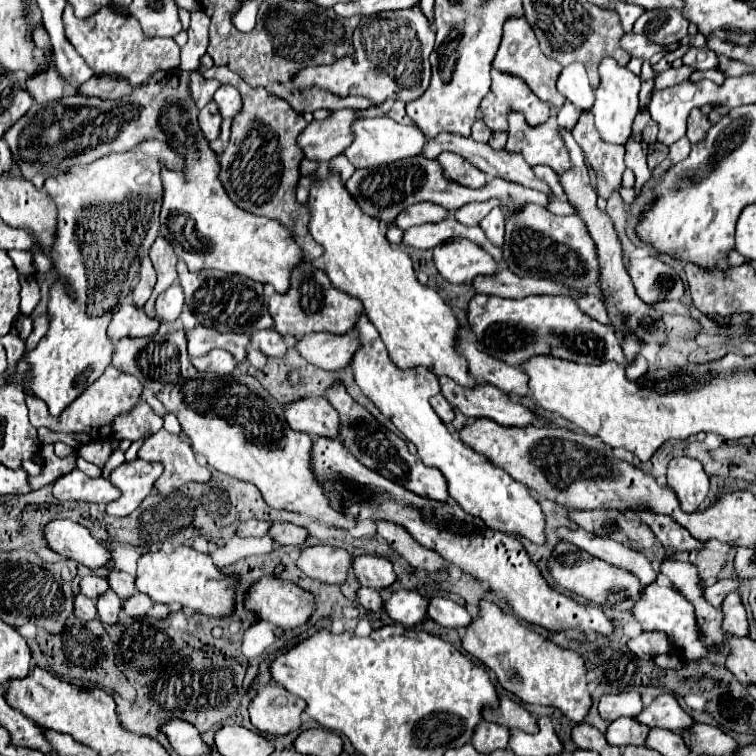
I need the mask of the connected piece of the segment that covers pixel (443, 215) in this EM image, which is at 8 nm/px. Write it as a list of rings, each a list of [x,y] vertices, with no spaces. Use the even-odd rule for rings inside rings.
[[[415,203],[413,207],[407,207],[405,211],[399,213],[395,225],[405,231],[415,225],[439,223],[441,219],[447,219],[447,217],[449,217],[449,211],[445,211],[445,207],[437,207],[435,203]]]

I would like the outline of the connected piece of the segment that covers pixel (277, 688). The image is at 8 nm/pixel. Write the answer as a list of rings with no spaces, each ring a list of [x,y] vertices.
[[[279,683],[261,685],[249,705],[251,723],[267,735],[285,735],[297,731],[301,727],[303,711],[305,701],[285,691],[285,687]]]

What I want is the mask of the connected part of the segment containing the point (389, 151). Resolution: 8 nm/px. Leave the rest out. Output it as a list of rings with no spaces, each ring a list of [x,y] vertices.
[[[375,117],[375,119],[359,119],[353,125],[353,131],[355,131],[355,141],[345,149],[345,155],[357,169],[423,155],[425,135],[415,125],[401,125],[387,117]]]

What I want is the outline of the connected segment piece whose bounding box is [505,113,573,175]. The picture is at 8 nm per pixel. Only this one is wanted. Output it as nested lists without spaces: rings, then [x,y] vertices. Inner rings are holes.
[[[521,113],[509,115],[509,131],[505,149],[521,153],[529,165],[549,165],[557,175],[573,167],[569,163],[569,151],[559,135],[555,117],[543,125],[529,127]]]

